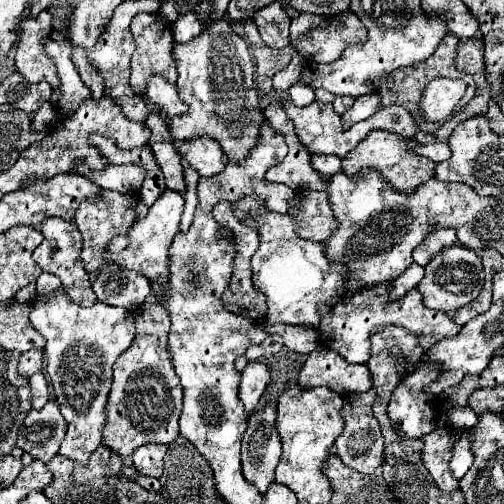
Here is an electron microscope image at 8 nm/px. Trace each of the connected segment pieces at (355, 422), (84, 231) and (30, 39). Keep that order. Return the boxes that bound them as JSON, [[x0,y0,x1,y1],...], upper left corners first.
[[335,390,383,474],[75,190,135,274],[15,10,61,90]]

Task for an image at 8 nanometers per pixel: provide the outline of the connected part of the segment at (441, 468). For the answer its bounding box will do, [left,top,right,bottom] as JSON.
[423,428,459,494]

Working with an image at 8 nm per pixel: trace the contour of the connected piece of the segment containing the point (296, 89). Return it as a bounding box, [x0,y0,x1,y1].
[289,82,315,106]

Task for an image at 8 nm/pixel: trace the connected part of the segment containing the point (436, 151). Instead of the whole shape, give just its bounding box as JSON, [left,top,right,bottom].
[413,144,451,162]

